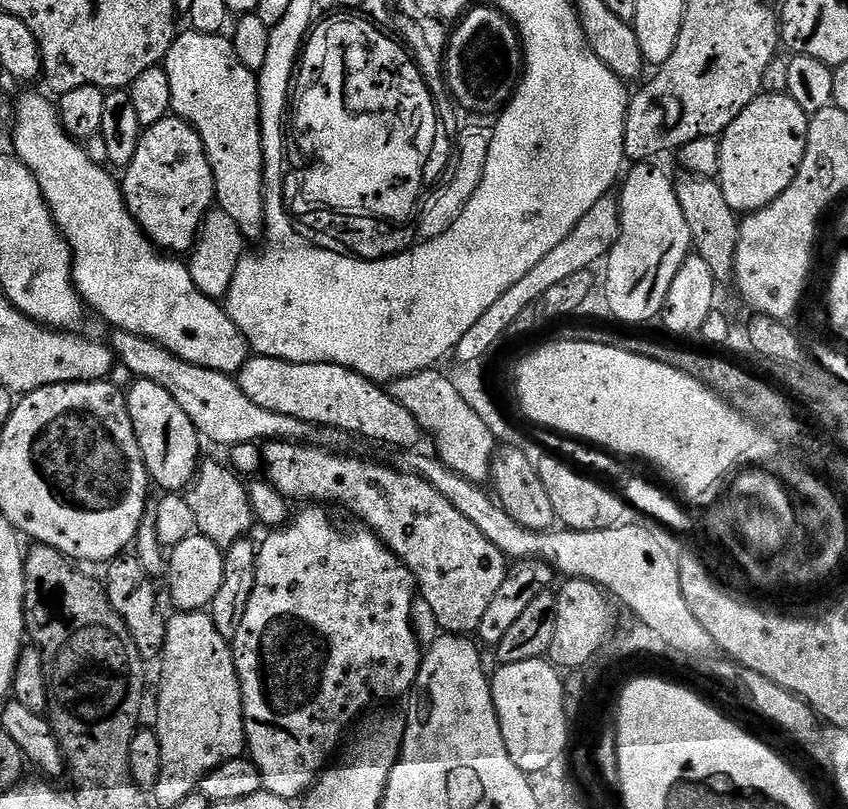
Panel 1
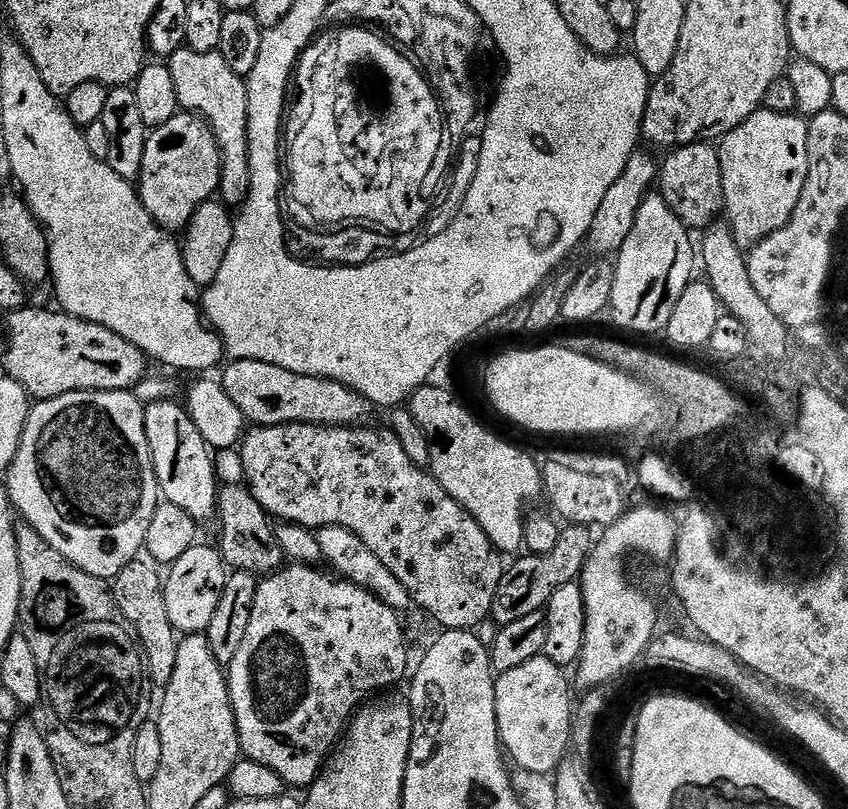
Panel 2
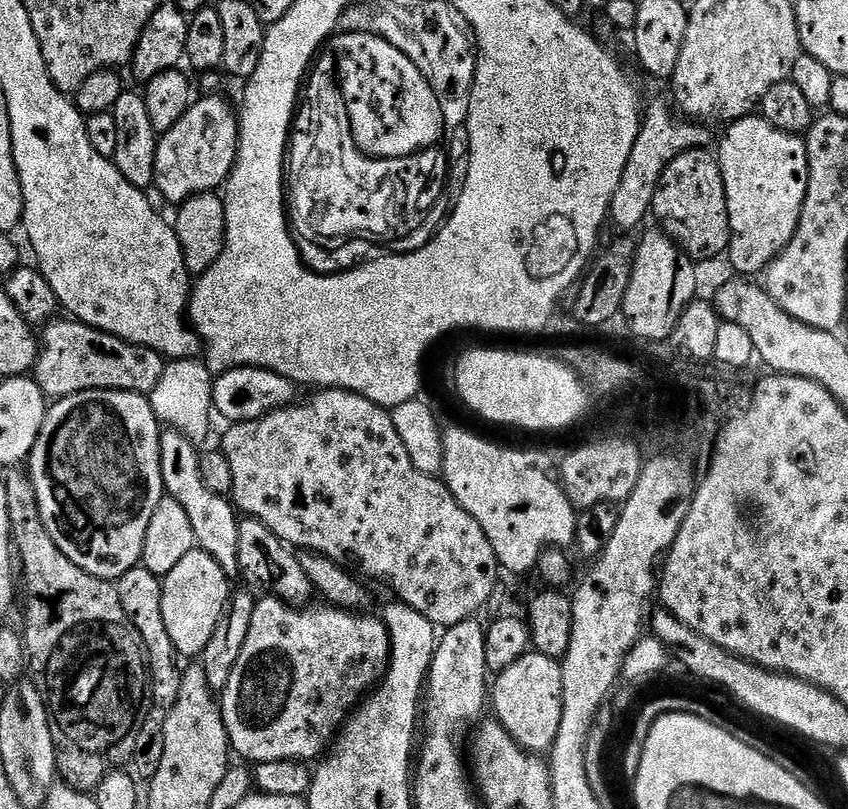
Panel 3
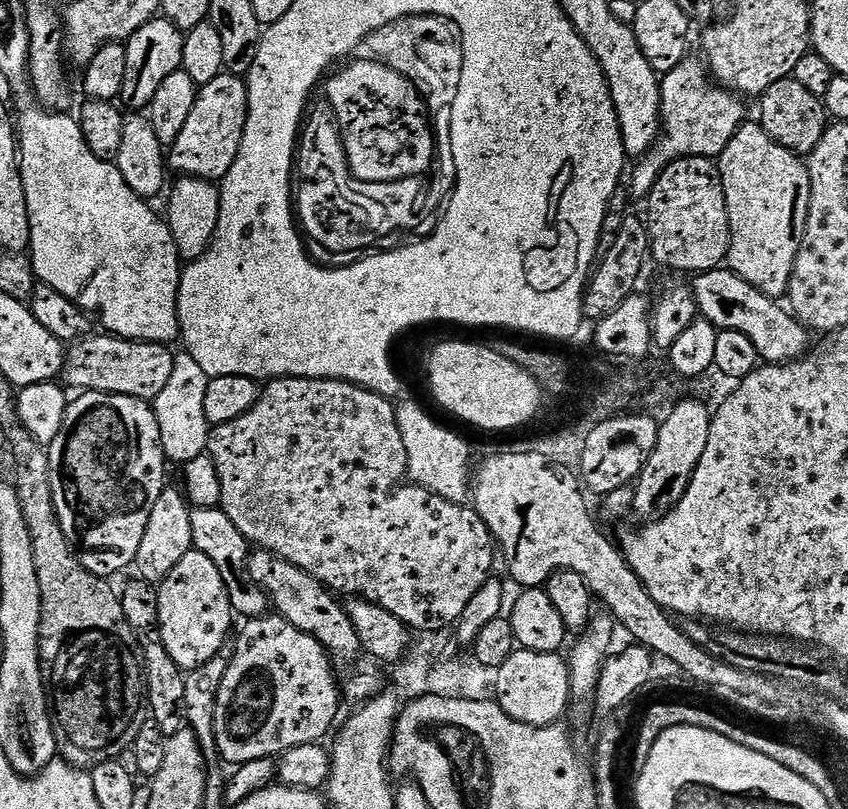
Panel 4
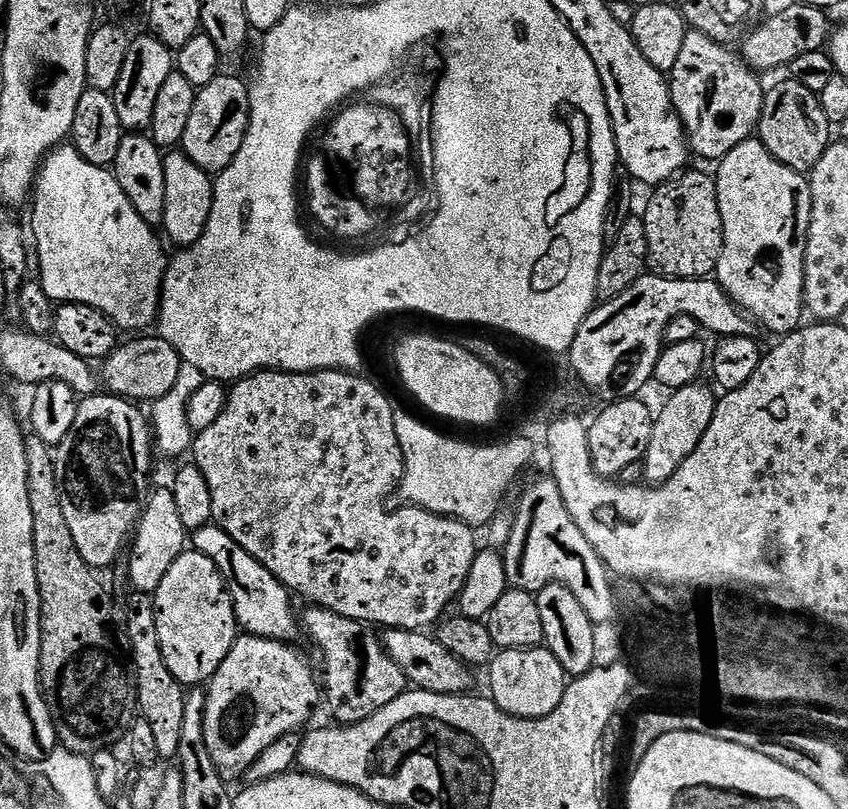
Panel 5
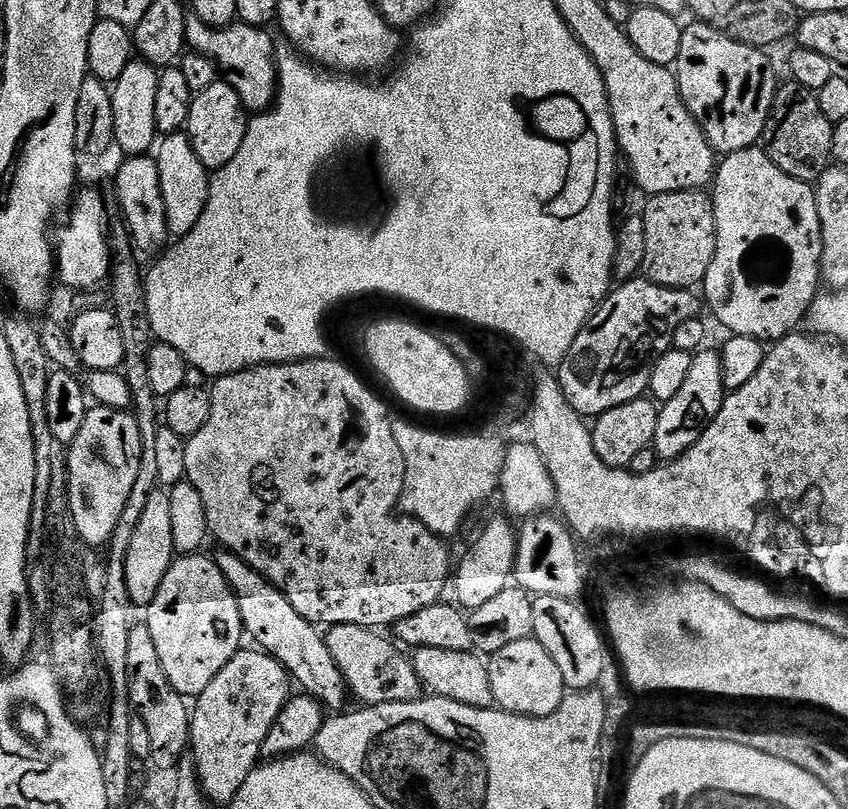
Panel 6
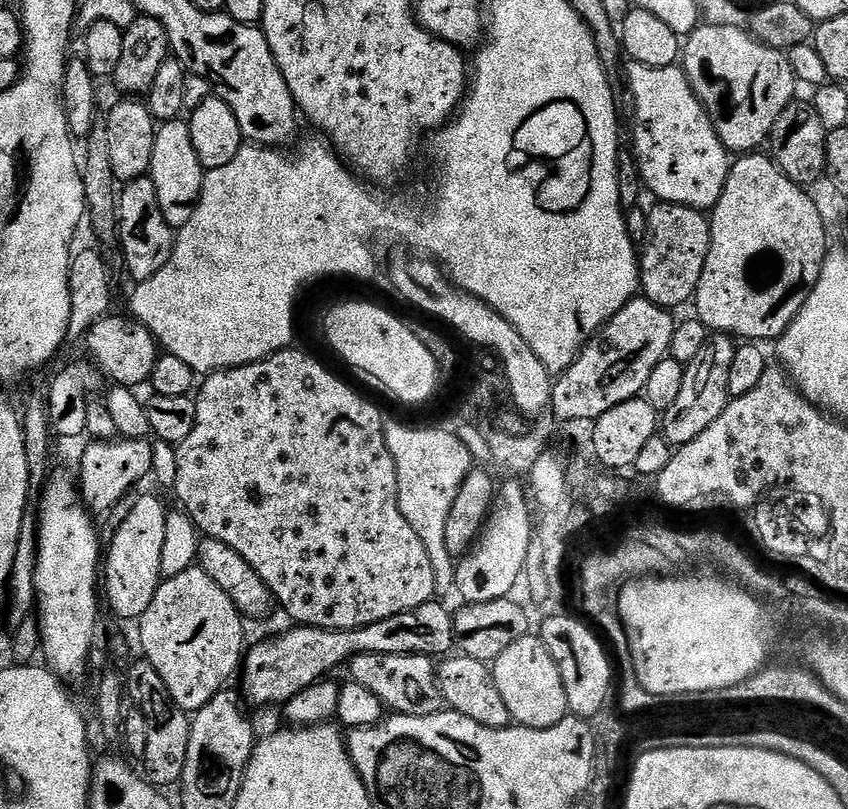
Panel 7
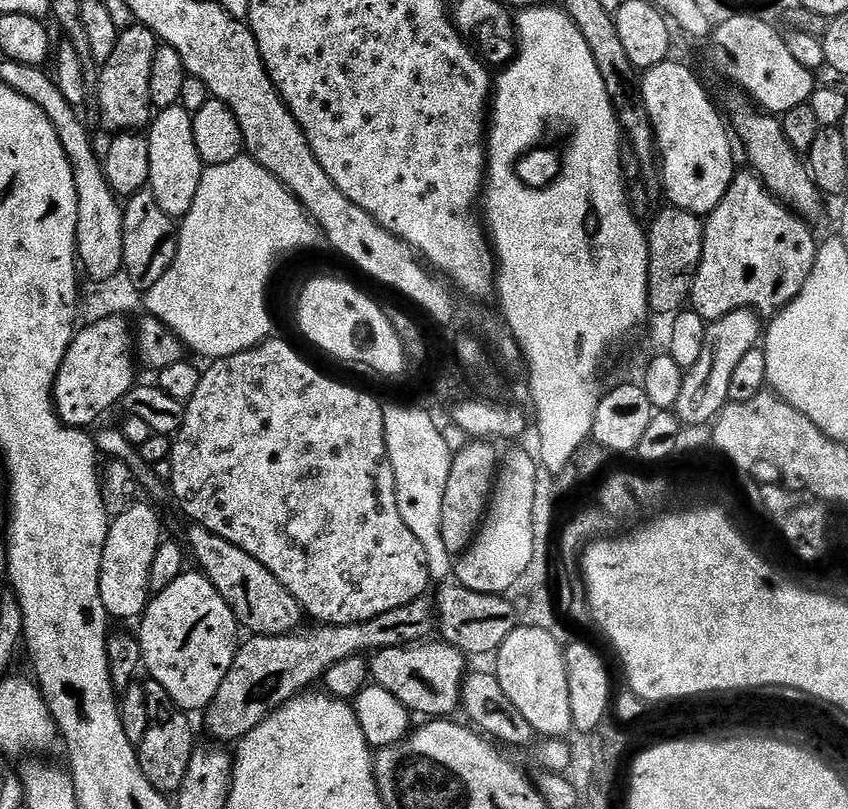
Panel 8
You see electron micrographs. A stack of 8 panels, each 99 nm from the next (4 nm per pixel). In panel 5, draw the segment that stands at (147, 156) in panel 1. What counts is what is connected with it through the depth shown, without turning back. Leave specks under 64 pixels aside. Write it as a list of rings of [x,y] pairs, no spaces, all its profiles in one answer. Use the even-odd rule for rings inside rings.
[[[227,74],[216,76],[214,82],[197,91],[194,110],[186,126],[182,150],[203,172],[218,174],[226,170],[226,166],[234,162],[234,154],[242,150],[242,142],[246,138],[250,122],[251,97],[247,83],[243,84],[238,77]]]

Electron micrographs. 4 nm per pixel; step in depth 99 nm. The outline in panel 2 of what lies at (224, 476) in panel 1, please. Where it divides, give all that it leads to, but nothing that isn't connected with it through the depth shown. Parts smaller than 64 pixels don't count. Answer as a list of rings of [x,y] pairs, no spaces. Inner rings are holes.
[[[225,484],[216,498],[216,516],[220,520],[218,551],[225,565],[238,572],[271,574],[285,563],[286,557],[276,537],[273,517],[254,498],[244,484]]]

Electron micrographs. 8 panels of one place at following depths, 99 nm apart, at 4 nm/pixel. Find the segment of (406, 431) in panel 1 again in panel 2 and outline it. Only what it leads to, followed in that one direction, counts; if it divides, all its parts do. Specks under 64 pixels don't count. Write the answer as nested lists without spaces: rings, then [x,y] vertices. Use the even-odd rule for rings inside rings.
[[[232,360],[223,372],[222,383],[226,394],[234,398],[236,405],[244,411],[245,417],[256,426],[275,424],[352,426],[357,422],[367,421],[364,419],[374,412],[374,406],[365,396],[358,394],[353,388],[348,388],[340,380],[294,374],[294,370],[282,370],[282,366],[270,366],[270,362],[253,360]]]

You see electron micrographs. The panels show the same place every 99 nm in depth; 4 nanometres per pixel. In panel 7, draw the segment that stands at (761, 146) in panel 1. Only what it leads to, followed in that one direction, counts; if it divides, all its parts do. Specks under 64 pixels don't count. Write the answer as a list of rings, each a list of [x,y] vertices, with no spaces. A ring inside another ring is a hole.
[[[744,154],[740,160],[731,165],[728,169],[726,186],[722,190],[722,198],[718,198],[715,208],[710,212],[710,223],[712,225],[712,241],[710,242],[710,254],[706,258],[706,266],[702,270],[702,278],[698,282],[698,290],[694,297],[696,304],[695,315],[713,333],[727,334],[733,338],[739,338],[744,342],[765,342],[764,340],[779,341],[785,330],[794,322],[794,318],[802,310],[806,298],[814,290],[818,282],[818,274],[822,274],[822,262],[826,258],[830,247],[828,241],[828,228],[824,225],[824,216],[820,208],[807,196],[801,185],[791,181],[790,178],[779,168],[771,155],[760,156],[761,154]]]

